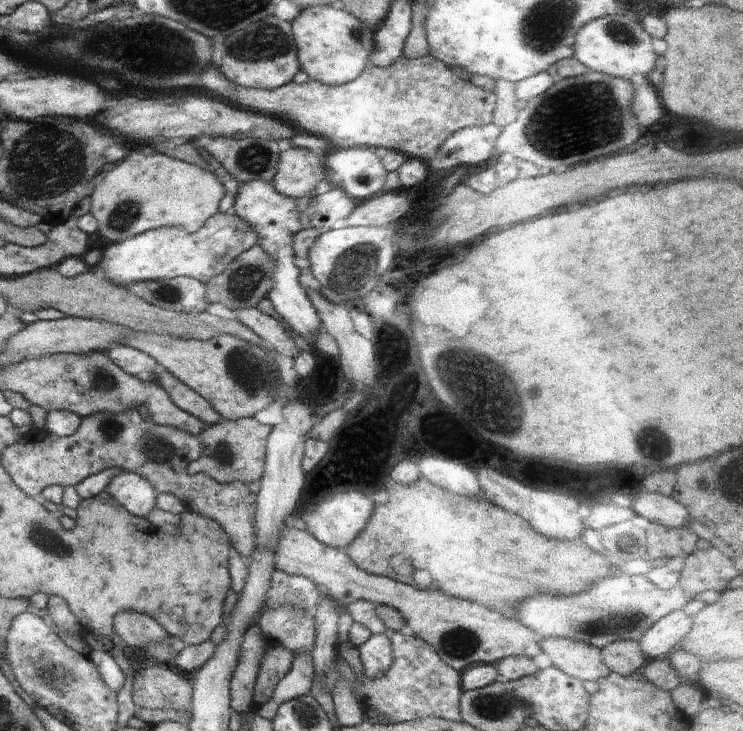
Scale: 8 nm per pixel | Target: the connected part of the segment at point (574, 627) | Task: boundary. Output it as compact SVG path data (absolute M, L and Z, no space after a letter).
M614 576L594 582L586 592L578 596L532 598L522 608L520 620L524 626L532 630L540 630L544 638L568 636L580 642L588 642L598 650L604 650L614 640L622 640L622 638L639 642L644 632L656 620L670 614L672 610L682 608L690 598L692 594L686 594L682 588L672 588L668 592L656 590L656 586L652 586L644 576Z

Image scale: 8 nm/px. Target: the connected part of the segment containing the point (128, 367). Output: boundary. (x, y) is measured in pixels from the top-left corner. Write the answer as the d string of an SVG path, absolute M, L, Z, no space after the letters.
M114 345L106 350L107 358L131 376L146 376L157 378L160 375L161 366L156 364L148 354L142 354L136 348L130 346Z

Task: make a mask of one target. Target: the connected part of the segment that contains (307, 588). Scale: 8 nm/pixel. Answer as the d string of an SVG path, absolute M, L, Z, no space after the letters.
M274 571L270 588L266 592L265 603L277 606L292 606L292 608L302 608L314 611L319 606L320 596L324 593L312 580L301 575L290 575L283 571Z

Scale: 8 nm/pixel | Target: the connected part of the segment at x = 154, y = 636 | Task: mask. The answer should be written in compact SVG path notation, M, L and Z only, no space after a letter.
M120 612L114 616L114 632L118 636L122 634L124 644L132 650L142 650L148 646L148 642L164 644L170 636L168 632L150 616L138 614L138 612Z

